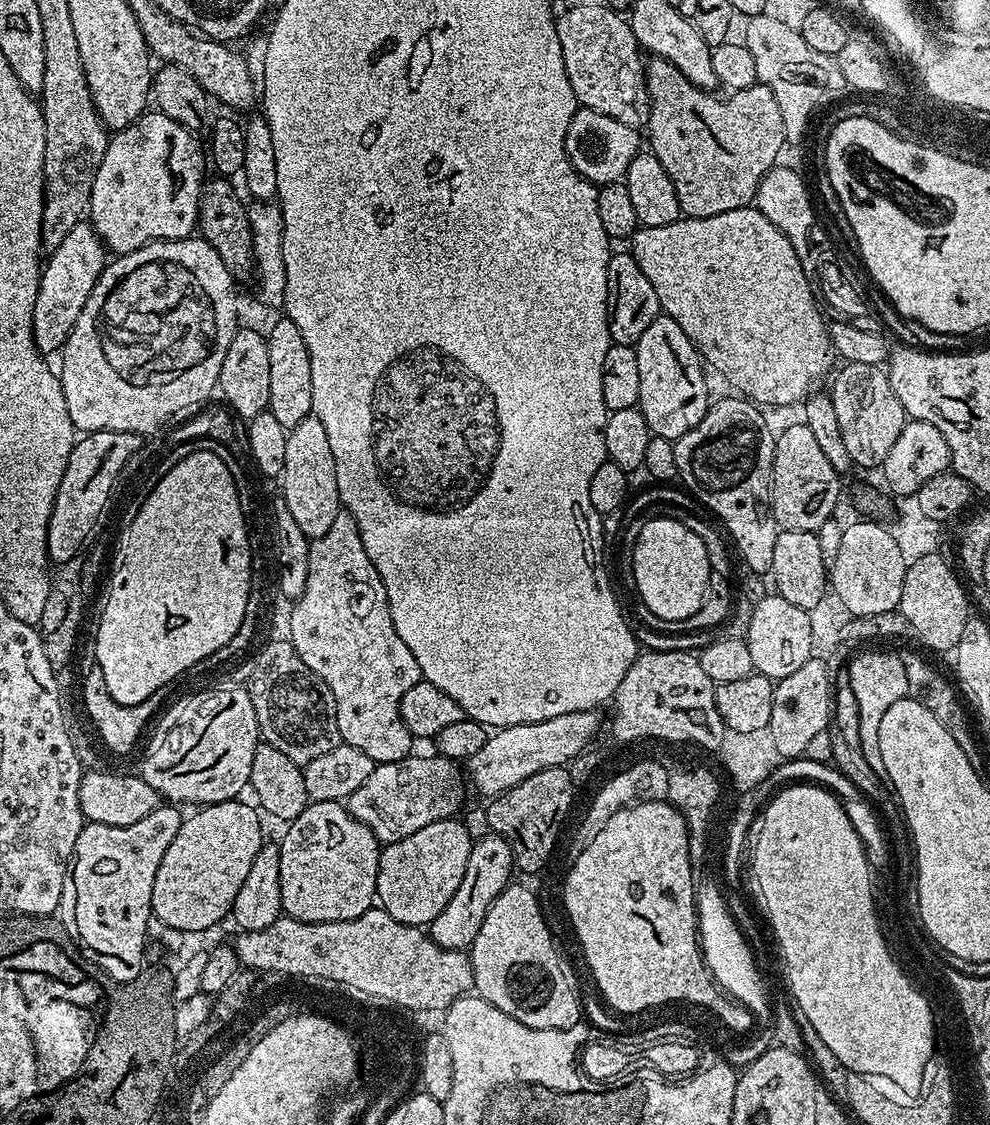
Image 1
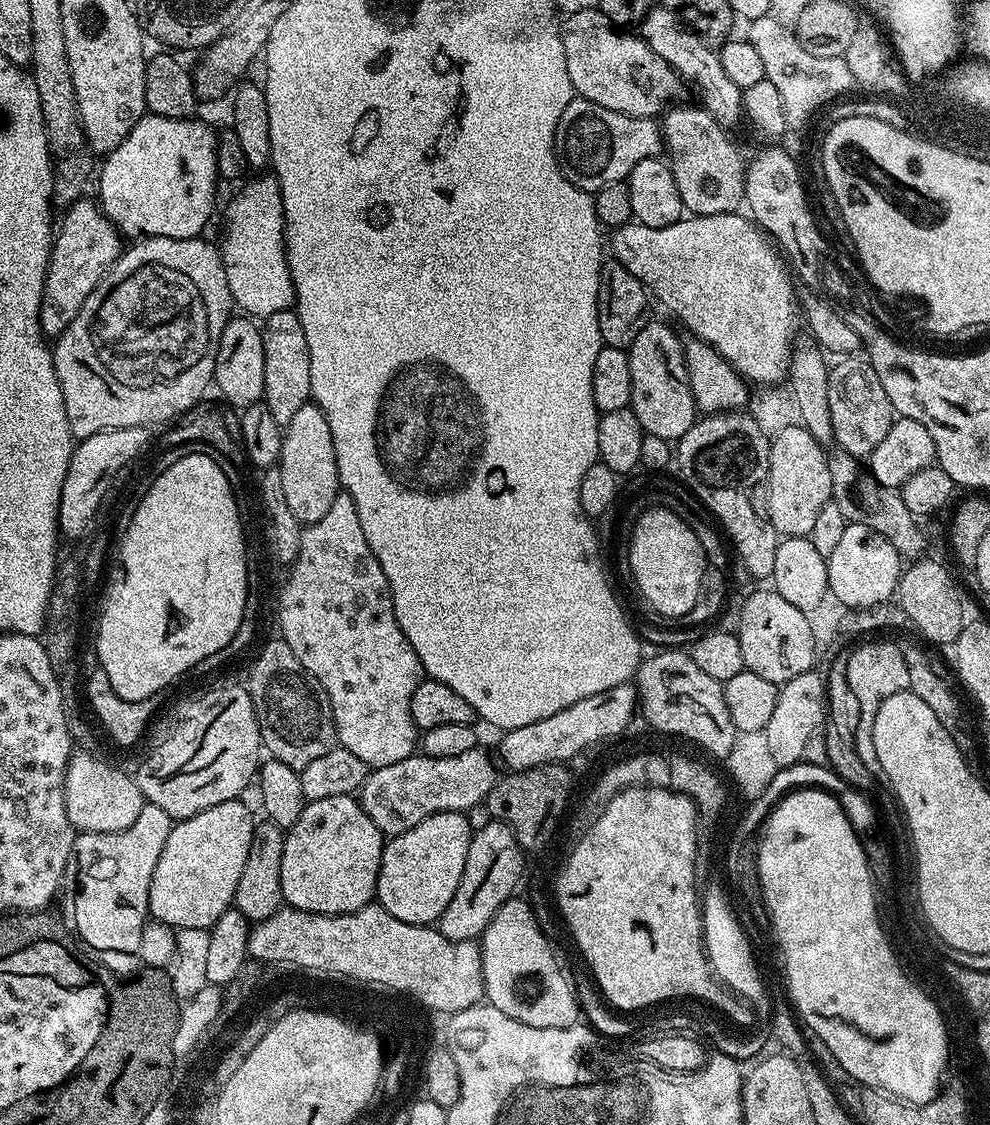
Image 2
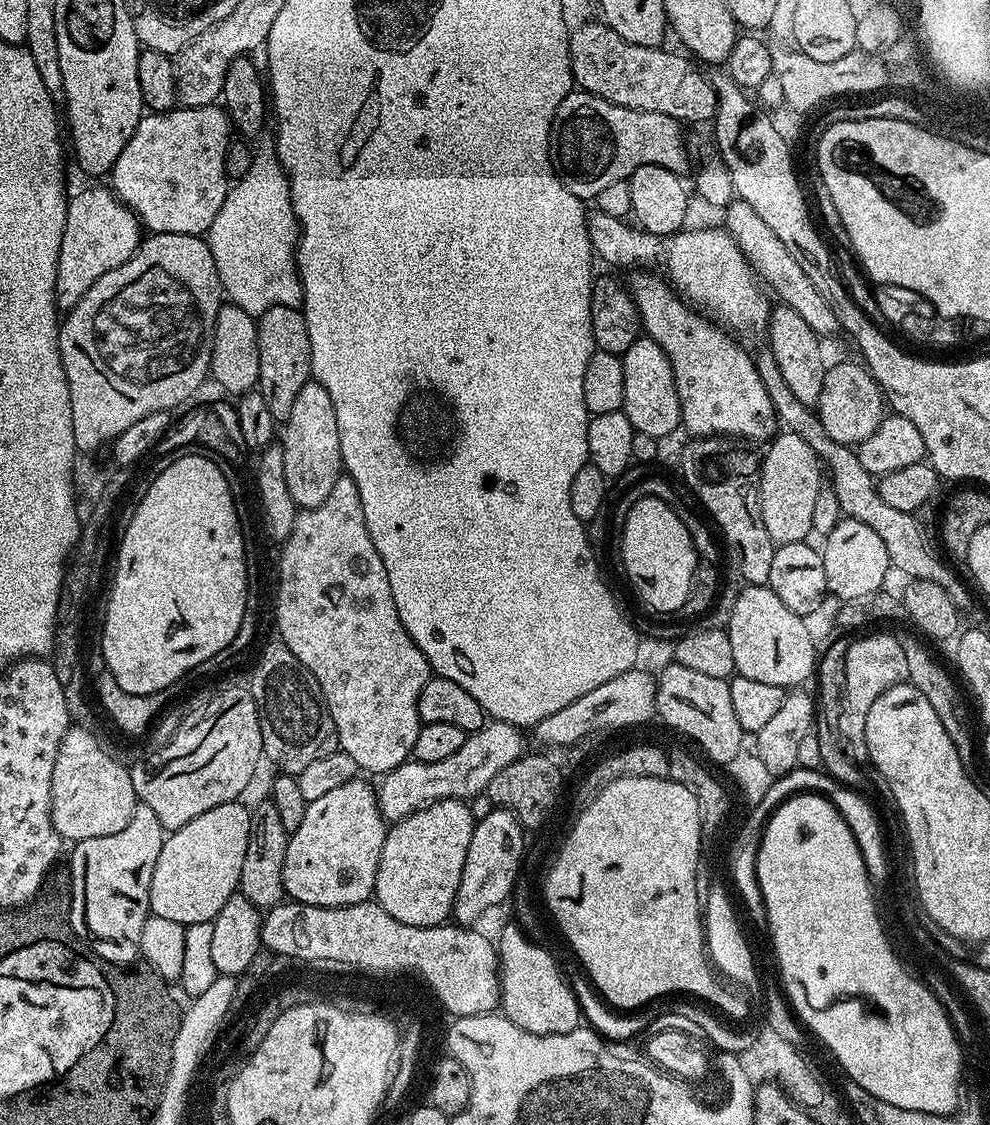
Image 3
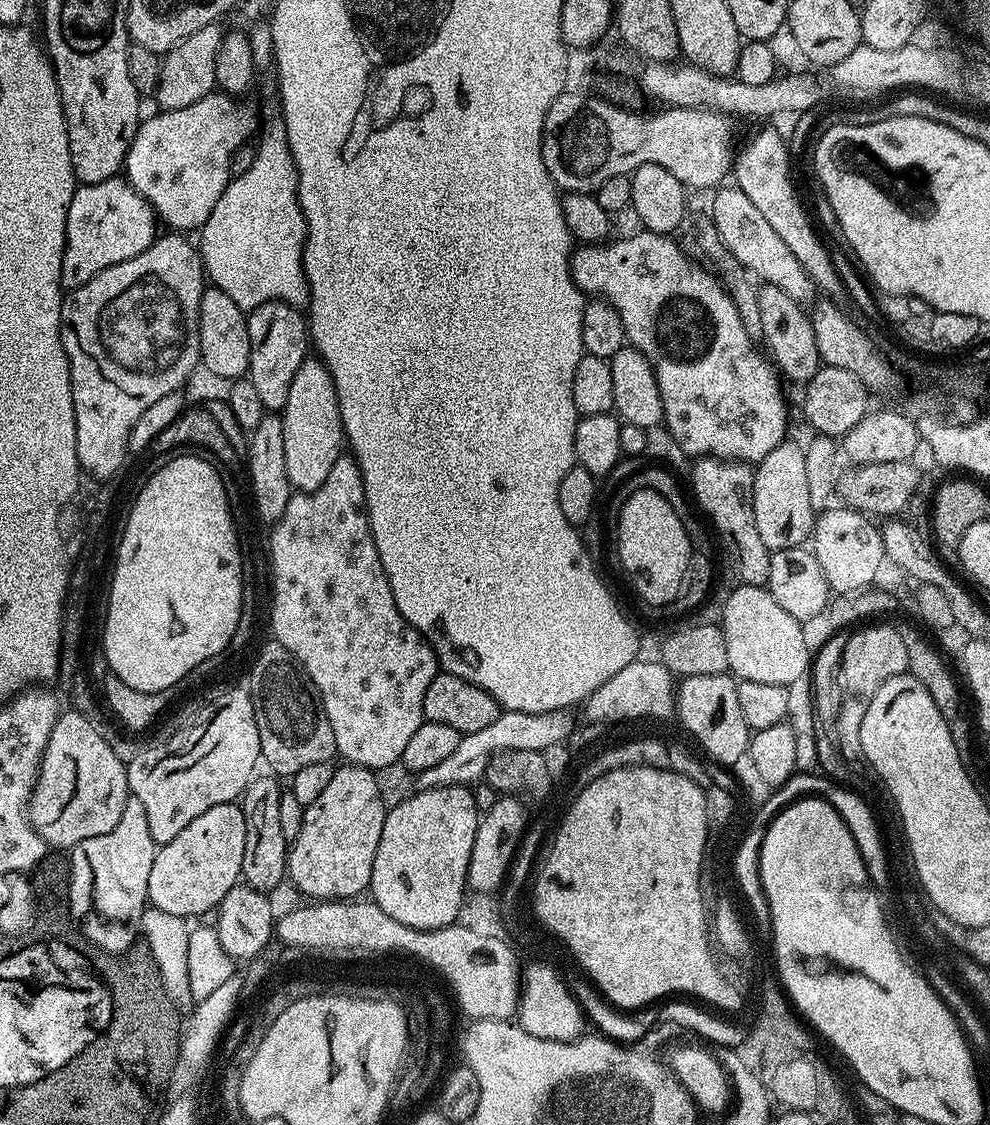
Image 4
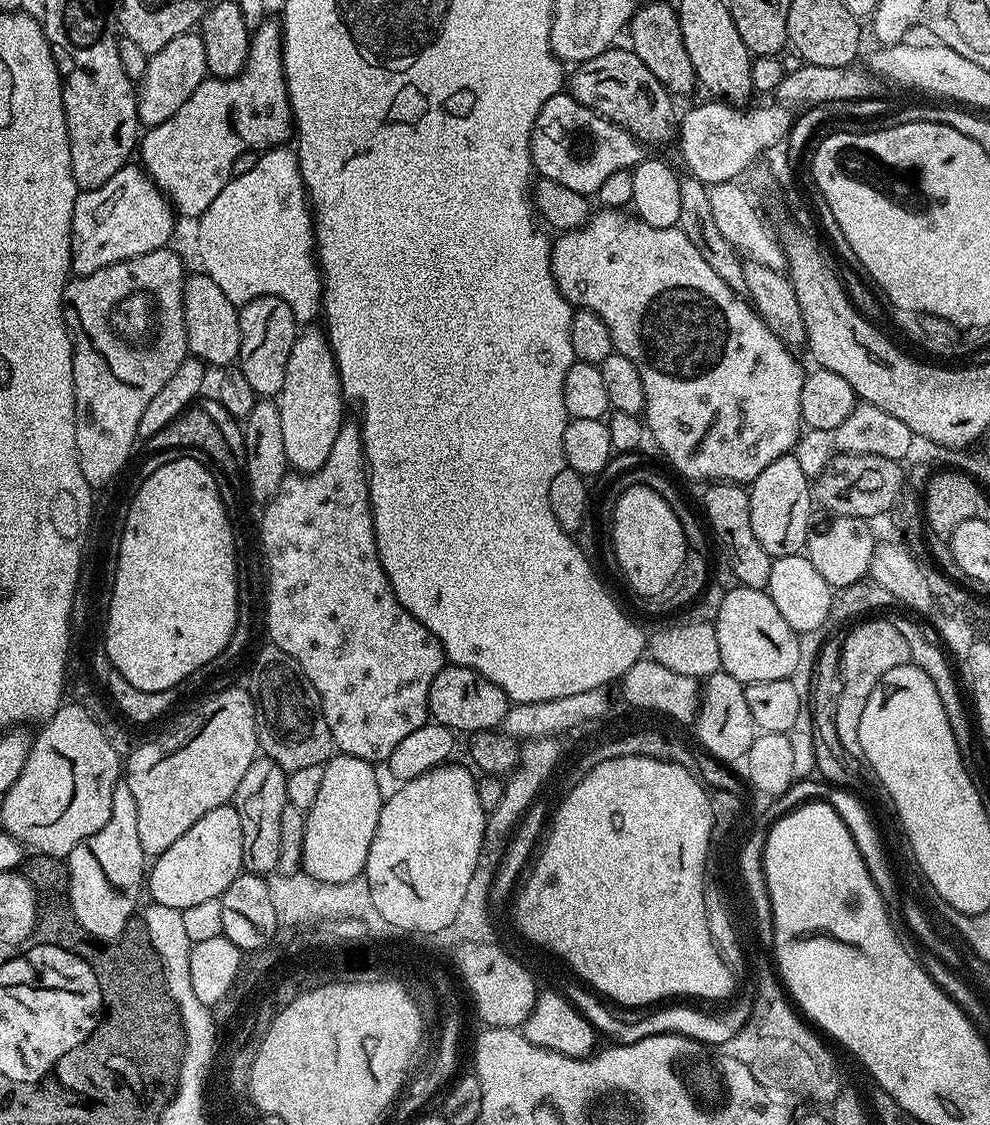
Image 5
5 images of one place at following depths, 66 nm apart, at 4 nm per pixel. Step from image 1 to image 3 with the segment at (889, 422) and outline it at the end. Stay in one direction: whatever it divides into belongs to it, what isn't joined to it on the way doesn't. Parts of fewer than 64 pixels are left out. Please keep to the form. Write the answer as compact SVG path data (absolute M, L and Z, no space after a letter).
M863 363L836 364L827 369L822 382L820 401L814 405L814 411L826 428L826 434L840 444L859 446L884 421L886 401L880 385Z

